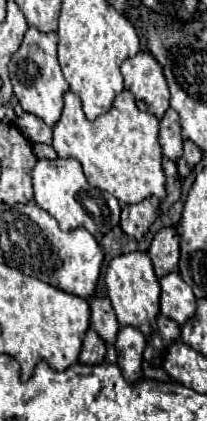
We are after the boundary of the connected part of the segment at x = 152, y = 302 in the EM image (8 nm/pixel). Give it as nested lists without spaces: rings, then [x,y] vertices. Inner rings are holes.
[[[136,250],[112,258],[108,262],[104,282],[106,282],[106,294],[114,306],[120,326],[140,326],[140,330],[146,336],[152,334],[152,330],[156,330],[156,316],[160,306],[160,284],[152,270],[148,254]]]

